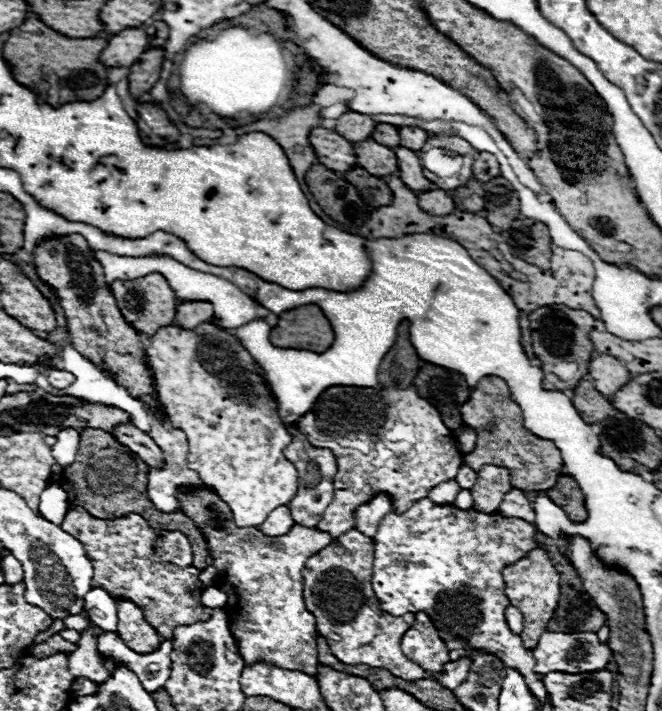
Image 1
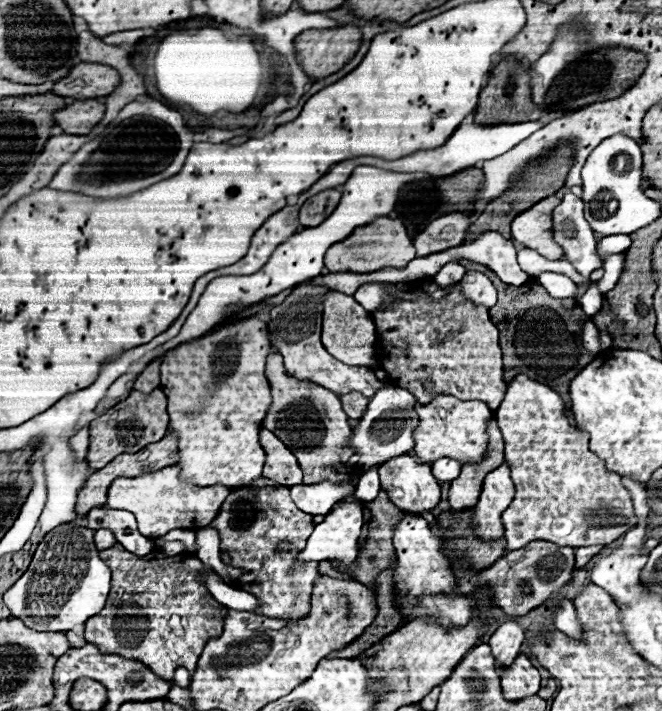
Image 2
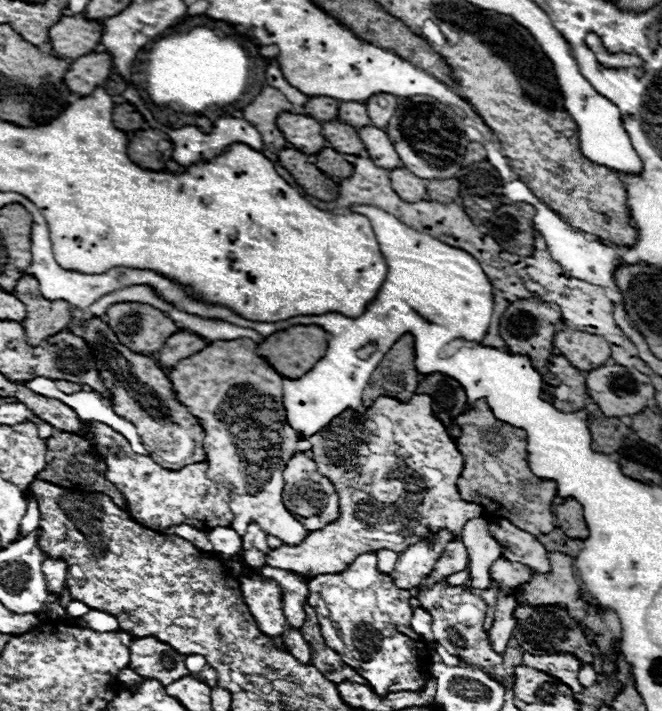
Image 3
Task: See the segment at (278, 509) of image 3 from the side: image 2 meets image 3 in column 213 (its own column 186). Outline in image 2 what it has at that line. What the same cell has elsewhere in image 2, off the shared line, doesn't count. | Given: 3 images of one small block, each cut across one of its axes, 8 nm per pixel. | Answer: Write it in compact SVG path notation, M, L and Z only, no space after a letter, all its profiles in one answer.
M252 316L234 324L226 324L220 330L202 336L198 340L182 342L174 350L164 354L162 360L162 390L168 396L168 414L170 414L170 430L178 434L180 448L180 478L198 484L212 486L224 484L228 488L248 486L252 480L262 476L264 466L264 450L258 442L258 434L262 428L262 420L266 416L266 408L272 402L270 386L264 376L264 362L270 354L270 338L266 332L266 322L262 316Z

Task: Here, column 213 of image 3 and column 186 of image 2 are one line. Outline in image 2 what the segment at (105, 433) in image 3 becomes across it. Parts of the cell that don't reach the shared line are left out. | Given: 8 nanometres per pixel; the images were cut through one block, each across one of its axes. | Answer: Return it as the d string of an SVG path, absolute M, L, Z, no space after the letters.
M168 466L158 472L150 472L138 478L116 478L108 488L106 506L114 510L128 510L136 516L138 530L146 538L160 538L174 528L188 528L198 530L208 526L230 490L226 486L194 486L178 478L180 466Z

